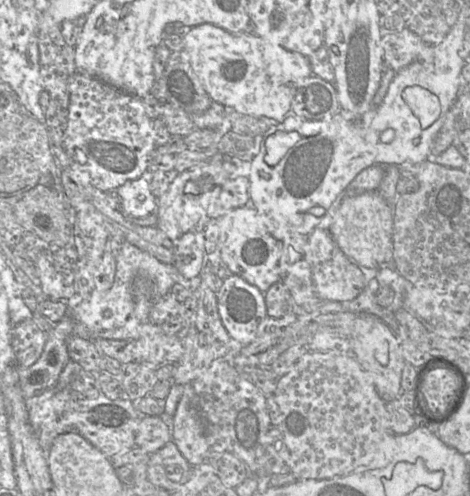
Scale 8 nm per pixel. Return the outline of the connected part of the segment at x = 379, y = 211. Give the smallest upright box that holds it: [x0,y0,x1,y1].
[329,191,393,269]

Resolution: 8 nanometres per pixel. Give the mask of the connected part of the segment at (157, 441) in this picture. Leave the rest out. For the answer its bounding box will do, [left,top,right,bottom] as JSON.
[135,416,171,455]

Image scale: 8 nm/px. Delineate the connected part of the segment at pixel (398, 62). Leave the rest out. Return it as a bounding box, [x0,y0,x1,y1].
[383,28,436,72]

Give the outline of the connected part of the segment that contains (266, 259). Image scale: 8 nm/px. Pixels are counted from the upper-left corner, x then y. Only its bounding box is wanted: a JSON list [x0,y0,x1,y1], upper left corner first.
[208,205,283,293]

